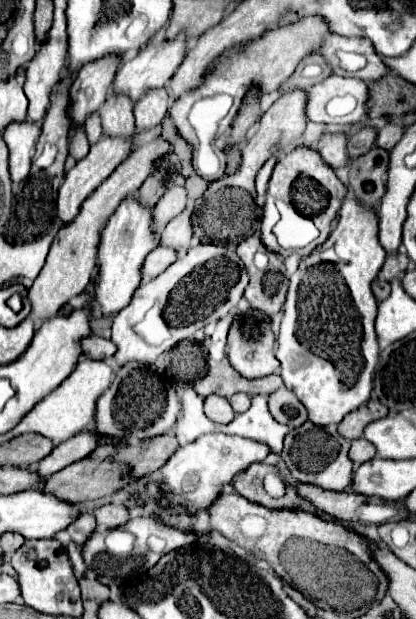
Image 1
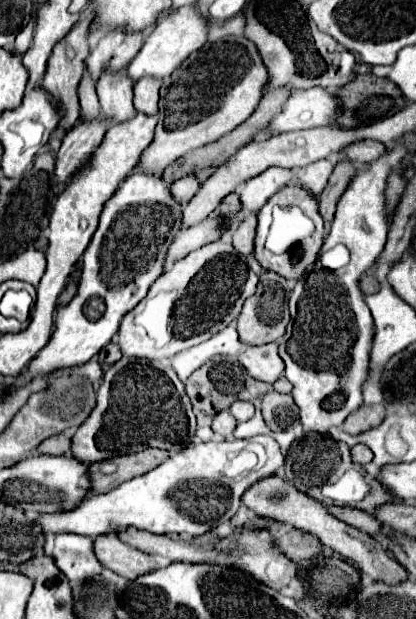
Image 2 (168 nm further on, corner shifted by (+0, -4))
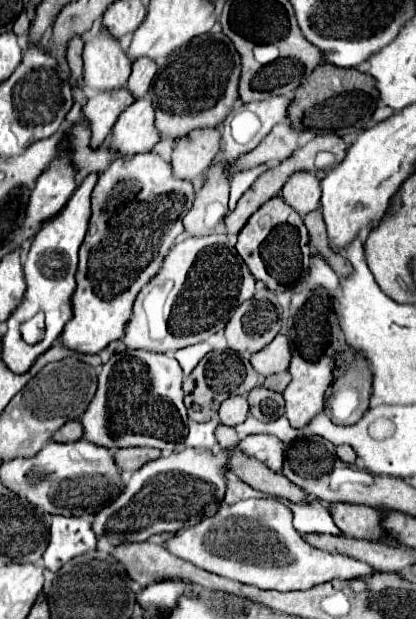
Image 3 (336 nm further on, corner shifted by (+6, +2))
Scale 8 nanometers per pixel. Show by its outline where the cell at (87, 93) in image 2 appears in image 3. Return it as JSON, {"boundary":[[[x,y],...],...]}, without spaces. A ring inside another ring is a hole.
{"boundary":[[[72,36],[72,40],[68,42],[68,48],[66,48],[66,60],[72,70],[72,82],[78,82],[82,78],[82,46],[84,46],[82,38]]]}

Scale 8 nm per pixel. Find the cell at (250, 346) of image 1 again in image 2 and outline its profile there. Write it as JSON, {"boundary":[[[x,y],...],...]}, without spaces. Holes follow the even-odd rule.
{"boundary":[[[262,344],[262,346],[246,346],[246,350],[238,356],[238,362],[246,368],[250,376],[262,382],[276,382],[284,372],[284,362],[278,356],[278,344]]]}

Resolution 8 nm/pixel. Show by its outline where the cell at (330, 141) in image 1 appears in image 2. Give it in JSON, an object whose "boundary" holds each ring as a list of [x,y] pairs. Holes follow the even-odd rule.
{"boundary":[[[316,160],[314,164],[308,164],[308,166],[300,168],[298,182],[306,190],[310,190],[314,196],[318,196],[324,190],[332,170],[334,170],[334,162],[332,160]]]}

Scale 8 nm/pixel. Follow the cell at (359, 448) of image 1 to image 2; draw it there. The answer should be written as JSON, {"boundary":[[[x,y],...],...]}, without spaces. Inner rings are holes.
{"boundary":[[[356,444],[356,446],[352,446],[350,448],[350,454],[352,454],[352,462],[356,462],[356,464],[368,464],[368,462],[372,462],[372,458],[374,458],[374,454],[372,454],[372,450],[370,448],[366,448],[366,446],[362,446],[362,444]]]}

